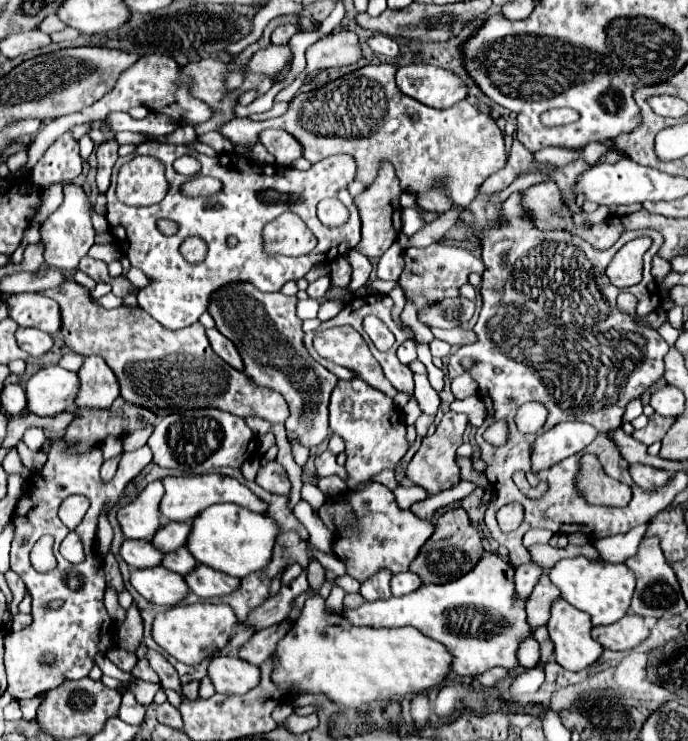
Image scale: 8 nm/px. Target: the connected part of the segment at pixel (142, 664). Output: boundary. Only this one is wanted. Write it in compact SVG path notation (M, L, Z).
M147 659L137 661L137 665L133 667L133 675L137 675L137 677L139 677L139 679L143 679L143 681L159 681L157 673L155 673L155 671L151 671L151 665L149 665L149 661L147 661Z

